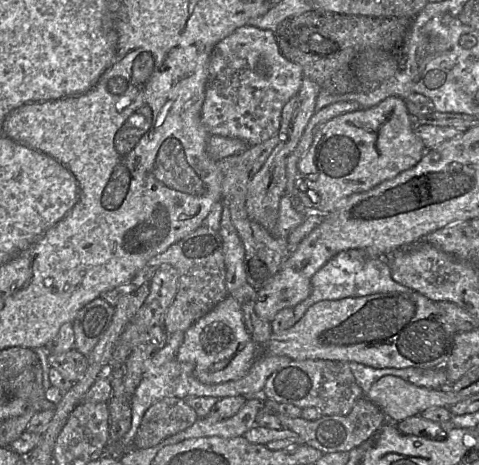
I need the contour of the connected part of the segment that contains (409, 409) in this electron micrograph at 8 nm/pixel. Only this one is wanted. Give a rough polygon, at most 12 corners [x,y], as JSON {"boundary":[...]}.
{"boundary":[[396,376],[373,383],[366,398],[393,423],[430,407],[451,407],[460,396]]}

